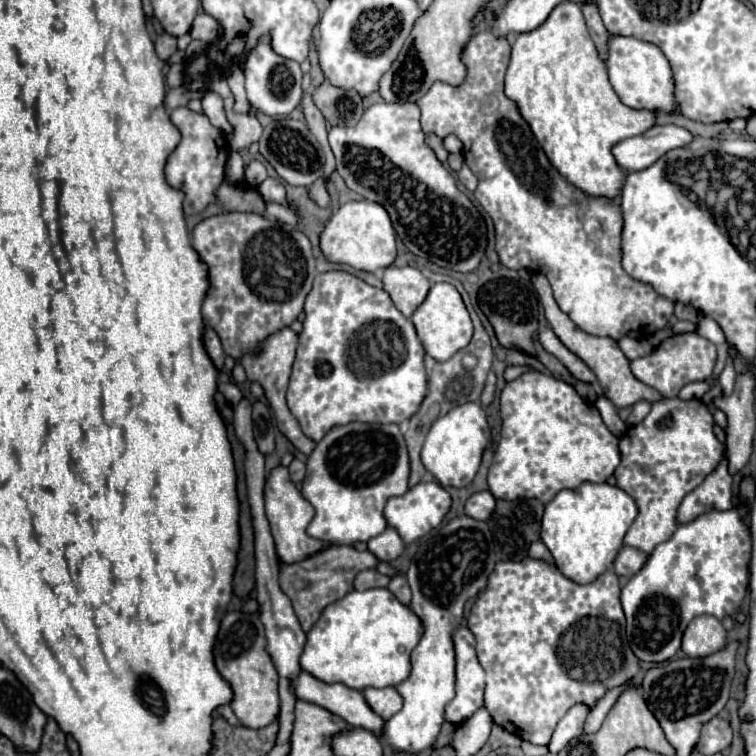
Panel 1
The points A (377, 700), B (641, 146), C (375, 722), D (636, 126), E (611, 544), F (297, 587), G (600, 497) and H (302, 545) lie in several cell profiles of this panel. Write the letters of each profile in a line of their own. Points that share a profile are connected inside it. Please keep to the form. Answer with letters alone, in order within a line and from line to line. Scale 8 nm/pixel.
A
B
C
D
E G
F
H

